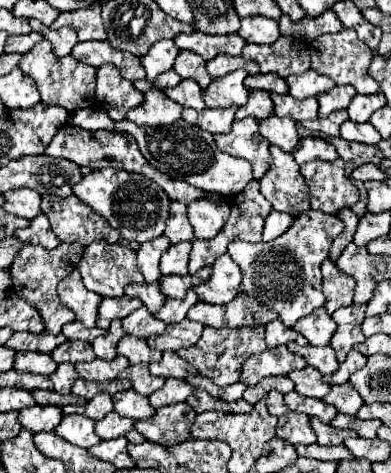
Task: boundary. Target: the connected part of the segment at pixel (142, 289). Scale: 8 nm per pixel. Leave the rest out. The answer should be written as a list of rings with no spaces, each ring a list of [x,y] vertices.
[[[154,282],[154,284],[128,284],[126,296],[140,298],[144,302],[144,306],[150,310],[150,314],[156,314],[158,308],[164,306],[164,300],[166,300],[166,296],[158,288],[158,282]]]

